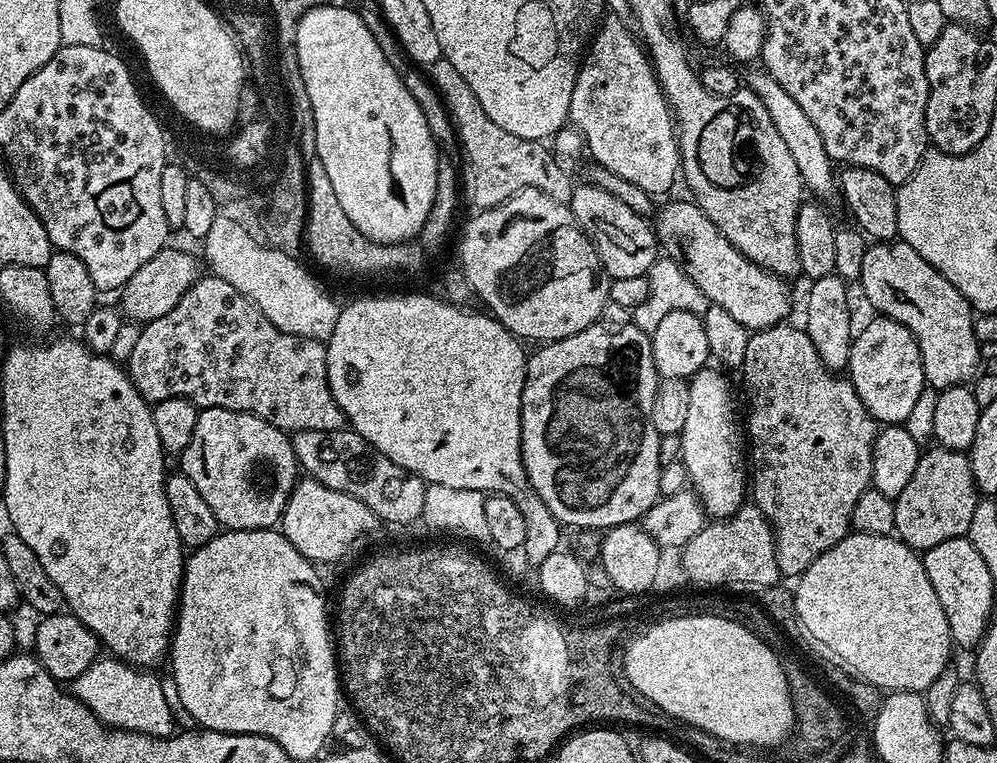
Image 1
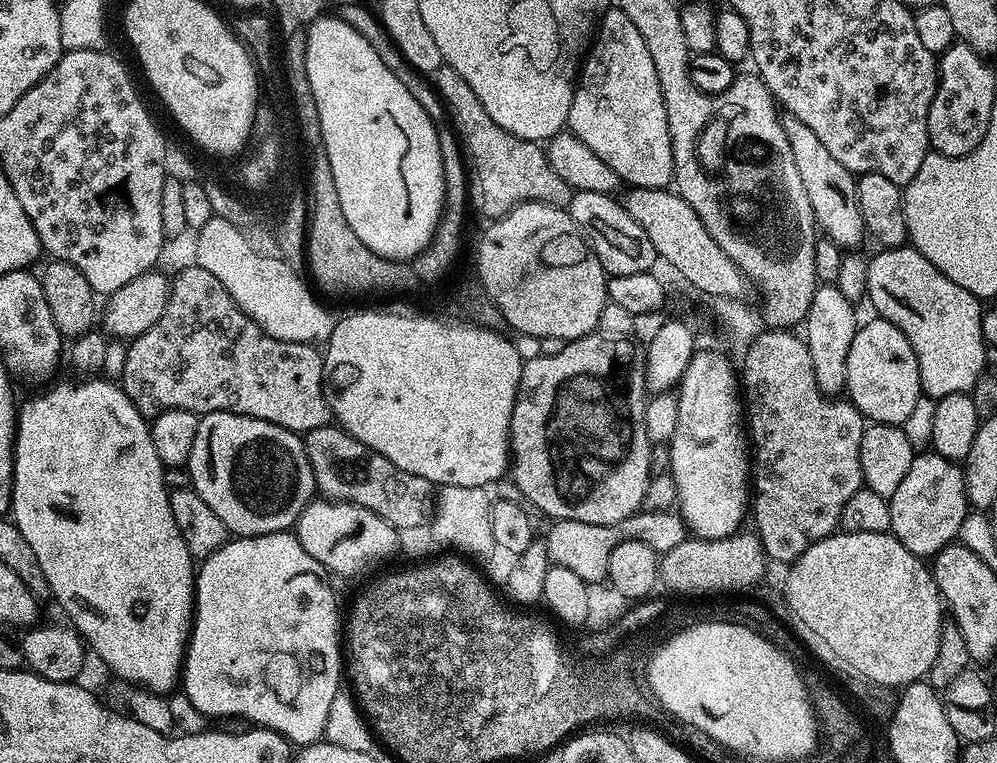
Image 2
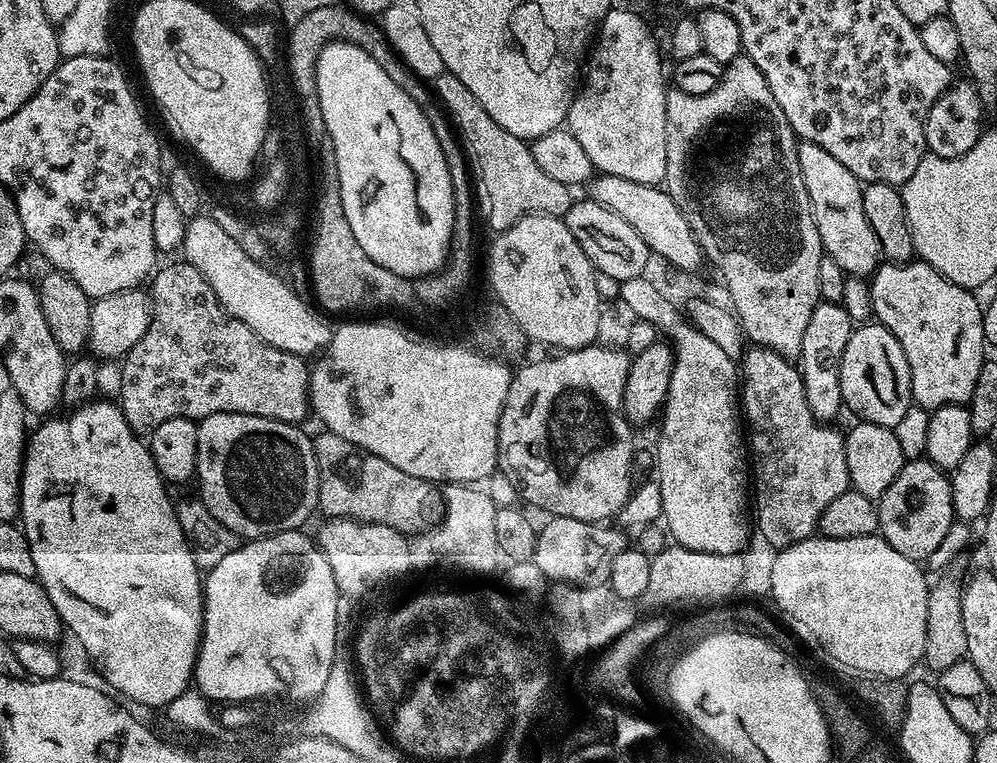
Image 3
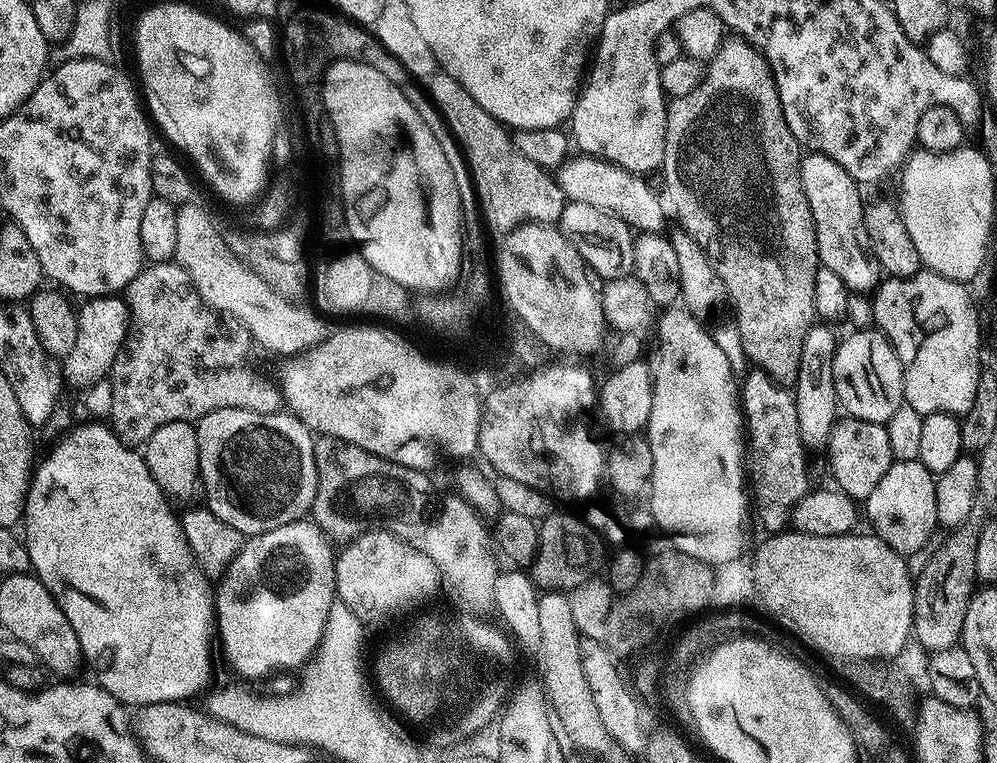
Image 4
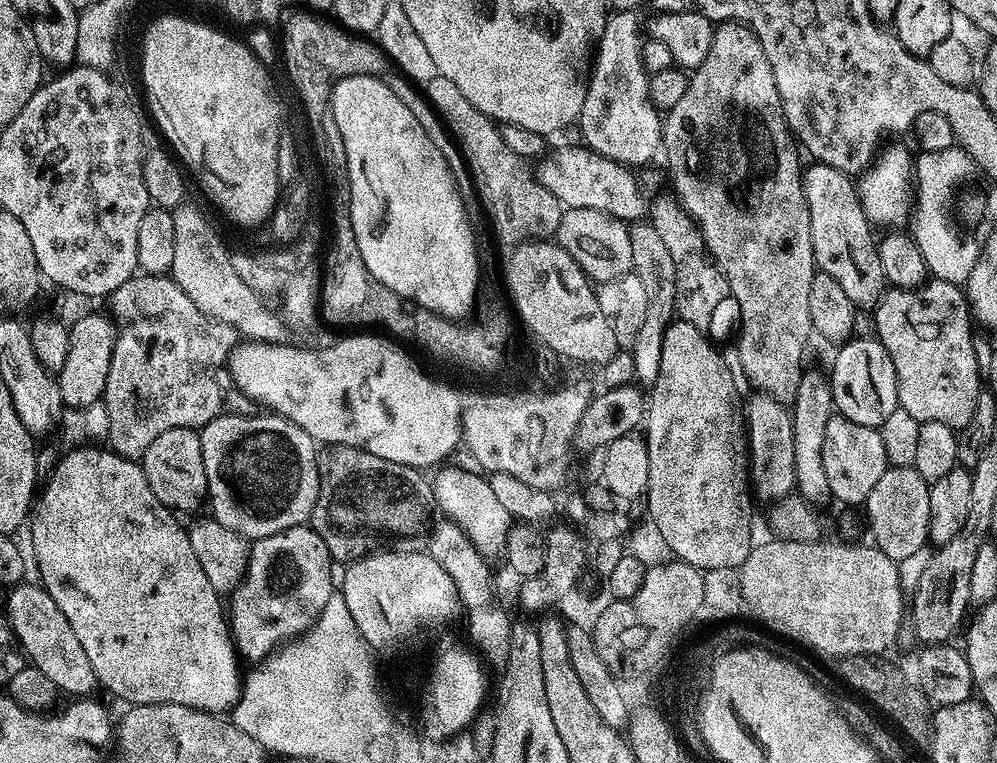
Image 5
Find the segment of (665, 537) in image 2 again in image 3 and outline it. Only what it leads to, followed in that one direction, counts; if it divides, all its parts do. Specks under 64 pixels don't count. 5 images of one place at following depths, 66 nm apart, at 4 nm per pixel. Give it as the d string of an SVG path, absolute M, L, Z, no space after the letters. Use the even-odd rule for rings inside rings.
M549 515L545 520L548 521L544 525L542 523L539 525L536 549L532 555L538 570L542 570L542 574L552 582L563 582L585 588L607 585L610 566L614 566L614 558L618 558L618 554L622 554L622 550L629 547L629 533L608 522L554 515Z

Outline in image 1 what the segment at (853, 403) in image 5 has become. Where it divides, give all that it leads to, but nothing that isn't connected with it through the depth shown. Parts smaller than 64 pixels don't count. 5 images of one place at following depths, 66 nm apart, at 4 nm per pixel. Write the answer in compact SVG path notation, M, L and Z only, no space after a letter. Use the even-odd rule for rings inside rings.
M877 315L864 329L855 333L848 355L847 379L852 381L858 398L866 410L881 425L903 425L926 387L922 370L921 351L917 340L902 322L894 322L888 316Z

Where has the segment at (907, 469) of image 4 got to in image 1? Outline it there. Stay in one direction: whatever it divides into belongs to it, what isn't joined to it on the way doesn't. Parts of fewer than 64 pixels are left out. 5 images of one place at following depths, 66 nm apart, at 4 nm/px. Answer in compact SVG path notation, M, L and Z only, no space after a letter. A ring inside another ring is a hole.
M929 447L921 451L918 466L910 478L910 483L898 494L894 506L895 535L903 540L909 548L927 550L938 546L938 542L946 542L950 538L967 536L970 521L974 519L974 506L978 499L974 474L970 470L970 462L963 452L951 452L948 448Z

